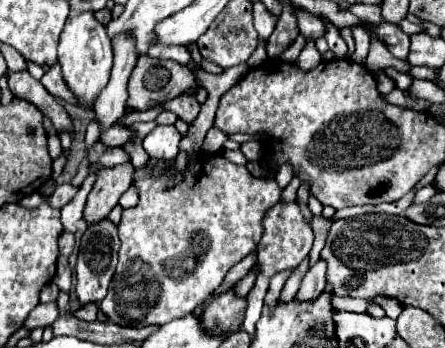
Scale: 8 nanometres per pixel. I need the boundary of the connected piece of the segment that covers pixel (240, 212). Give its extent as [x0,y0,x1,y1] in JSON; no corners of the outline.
[100,152,282,326]

